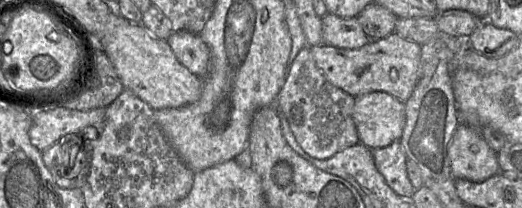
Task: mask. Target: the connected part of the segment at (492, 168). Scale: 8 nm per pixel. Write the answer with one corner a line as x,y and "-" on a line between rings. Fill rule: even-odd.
460,122
448,148
452,175
480,183
500,172
497,153
481,133

